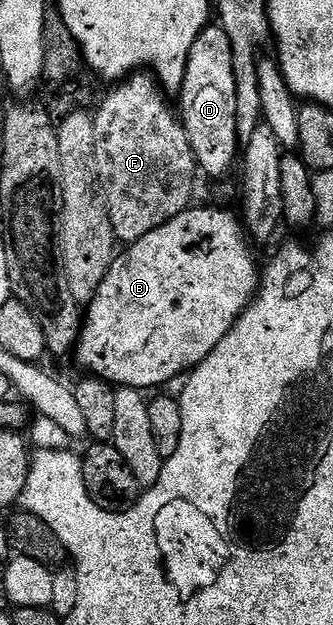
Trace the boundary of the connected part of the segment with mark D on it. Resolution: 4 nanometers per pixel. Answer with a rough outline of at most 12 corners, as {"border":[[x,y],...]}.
{"border":[[209,24],[190,47],[178,109],[197,166],[237,164],[230,39]]}

